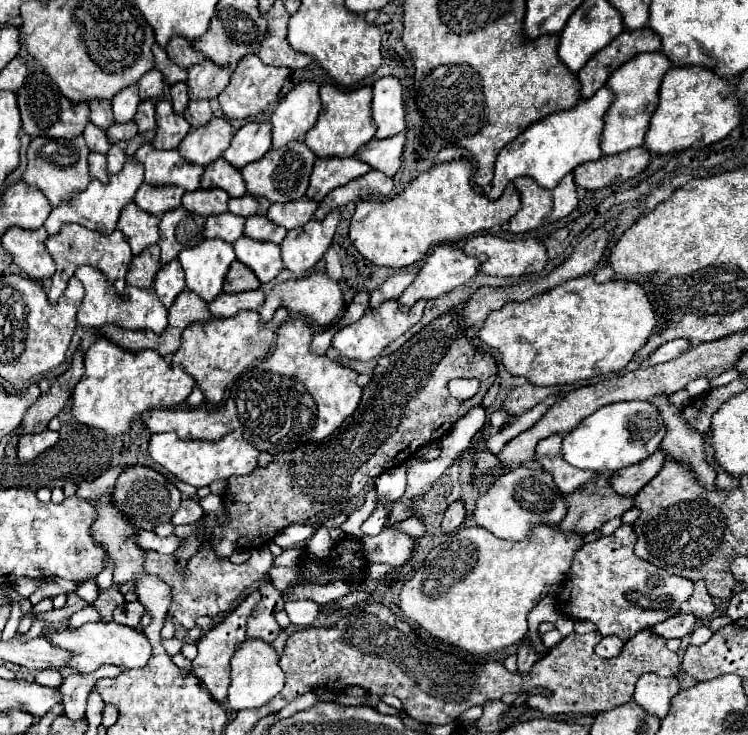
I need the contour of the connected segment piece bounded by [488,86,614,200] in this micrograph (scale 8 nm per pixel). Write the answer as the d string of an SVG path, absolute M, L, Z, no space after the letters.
M600 88L592 98L580 98L578 104L570 110L558 110L540 122L528 126L520 136L516 136L504 150L500 150L496 158L496 170L492 188L488 192L490 200L496 200L508 182L518 176L530 176L544 188L554 188L566 174L570 174L576 166L596 160L602 156L600 136L604 130L604 116L614 100L614 92L610 88Z

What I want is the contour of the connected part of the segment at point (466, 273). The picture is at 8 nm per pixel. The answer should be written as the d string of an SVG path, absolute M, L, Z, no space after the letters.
M438 244L438 246L432 250L432 254L428 256L426 264L420 268L418 278L416 278L416 280L404 290L404 294L400 296L400 306L402 306L402 310L410 310L410 308L412 308L418 300L422 300L422 298L438 298L440 294L446 294L446 292L454 290L456 286L468 282L472 276L478 274L480 264L482 264L484 260L486 260L484 254L482 254L480 258L476 258L476 256L464 254L464 250L458 250L458 248L450 246L450 244Z

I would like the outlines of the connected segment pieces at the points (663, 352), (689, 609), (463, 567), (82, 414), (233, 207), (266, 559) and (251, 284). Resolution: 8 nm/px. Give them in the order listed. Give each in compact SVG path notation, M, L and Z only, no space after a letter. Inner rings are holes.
M678 338L678 340L670 340L662 346L658 346L658 350L650 356L650 360L646 360L642 366L654 366L654 364L662 364L662 362L668 362L668 360L674 360L678 358L682 352L686 352L690 348L690 342L684 340L684 338Z
M698 580L694 584L694 594L690 596L690 600L680 606L680 614L694 614L698 620L704 620L712 612L714 612L714 602L706 590L706 584Z
M538 524L538 526L534 526L530 532L532 532L532 534L528 534L528 538L526 538L526 540L520 540L520 542L502 540L502 538L494 536L492 532L488 532L488 530L484 530L484 528L478 528L478 526L464 526L464 528L460 528L458 532L450 534L446 542L442 542L442 544L438 544L436 548L430 550L430 554L428 554L426 562L422 564L422 568L418 568L416 574L414 574L414 578L408 580L408 582L402 586L402 592L400 592L400 612L402 612L402 616L408 618L408 620L418 622L418 624L420 624L424 630L428 630L432 636L442 638L442 640L448 642L448 644L460 646L460 648L468 650L468 652L474 654L474 656L480 656L480 654L486 656L486 654L490 654L490 652L498 652L498 650L502 650L502 648L506 648L506 646L512 646L512 644L520 642L520 640L526 636L526 632L528 632L526 610L528 610L528 608L532 610L532 606L534 606L536 602L540 602L542 598L546 598L548 590L550 590L556 582L562 582L562 580L566 578L566 574L568 574L568 570L570 570L570 564L572 564L572 558L574 558L576 550L582 546L582 534L578 534L578 532L564 532L564 530L560 530L558 526L548 526L548 524L542 526L542 524Z
M98 338L84 356L86 374L76 384L72 394L72 414L80 424L100 428L110 436L124 434L136 416L152 408L174 408L182 404L192 388L194 378L180 370L180 366L170 366L156 350L130 352L116 346L108 338Z
M244 194L240 198L230 198L230 202L228 202L230 212L238 214L238 216L244 216L244 218L254 216L254 214L264 216L268 206L270 206L270 202L266 198L256 198L252 194Z
M202 546L190 560L188 560L188 570L180 574L174 566L174 556L162 556L158 552L146 552L144 568L148 574L154 574L168 582L172 588L172 606L170 606L170 616L180 622L186 630L194 628L194 620L198 616L218 616L222 612L228 612L230 606L246 592L250 592L258 582L264 580L272 566L274 554L264 546L260 550L252 550L252 556L244 564L232 564L230 560L218 560L214 550L208 546Z
M234 260L226 278L224 278L224 292L244 292L244 290L256 290L260 286L256 274L242 264L240 260Z

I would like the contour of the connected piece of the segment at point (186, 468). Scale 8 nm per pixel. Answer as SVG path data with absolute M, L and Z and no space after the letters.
M240 430L226 434L216 442L206 440L182 440L174 432L152 434L150 438L150 456L154 462L164 466L176 478L192 484L194 488L202 488L212 484L214 480L228 480L230 476L246 476L258 466L260 450L252 446Z

